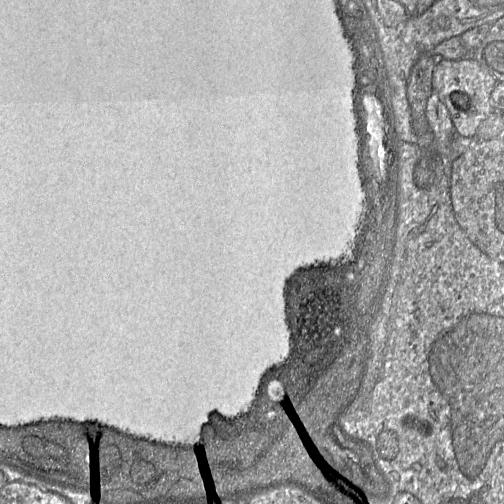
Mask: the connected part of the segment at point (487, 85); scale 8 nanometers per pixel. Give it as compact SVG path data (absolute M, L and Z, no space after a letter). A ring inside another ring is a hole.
M471 55L458 60L438 59L433 71L433 91L447 106L456 135L475 137L480 124L495 110L492 92L498 81Z

